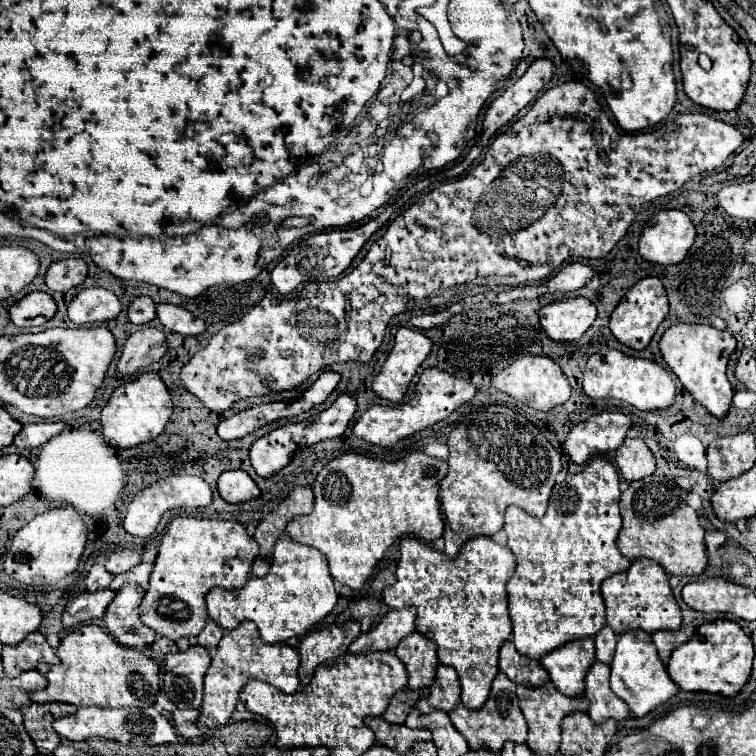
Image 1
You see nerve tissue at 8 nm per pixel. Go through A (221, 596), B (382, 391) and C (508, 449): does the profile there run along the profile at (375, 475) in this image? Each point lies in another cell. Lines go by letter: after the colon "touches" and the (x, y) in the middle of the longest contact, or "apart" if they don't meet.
A: touches (317, 550)
B: apart
C: touches (444, 476)

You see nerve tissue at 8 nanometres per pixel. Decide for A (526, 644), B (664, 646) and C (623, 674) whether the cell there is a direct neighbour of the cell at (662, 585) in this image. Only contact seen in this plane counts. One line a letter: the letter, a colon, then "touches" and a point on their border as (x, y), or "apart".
A: touches (601, 593)
B: touches (668, 629)
C: touches (635, 630)

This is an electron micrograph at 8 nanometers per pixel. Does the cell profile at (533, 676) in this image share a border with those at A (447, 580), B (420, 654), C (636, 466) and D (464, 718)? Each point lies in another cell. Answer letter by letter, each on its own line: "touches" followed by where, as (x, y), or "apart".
A: touches (498, 654)
B: apart
C: apart
D: touches (508, 677)

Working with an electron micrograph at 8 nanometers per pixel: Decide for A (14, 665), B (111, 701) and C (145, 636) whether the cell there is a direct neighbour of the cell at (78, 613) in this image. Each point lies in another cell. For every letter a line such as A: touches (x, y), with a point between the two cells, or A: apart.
A: apart
B: touches (82, 624)
C: touches (108, 606)

